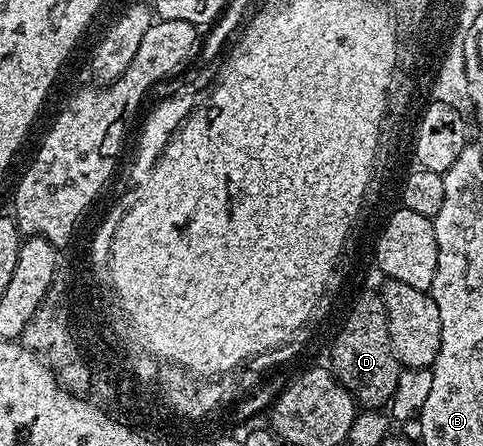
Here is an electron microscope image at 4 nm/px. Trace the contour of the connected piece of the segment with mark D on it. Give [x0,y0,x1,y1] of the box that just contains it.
[329,290,402,409]

